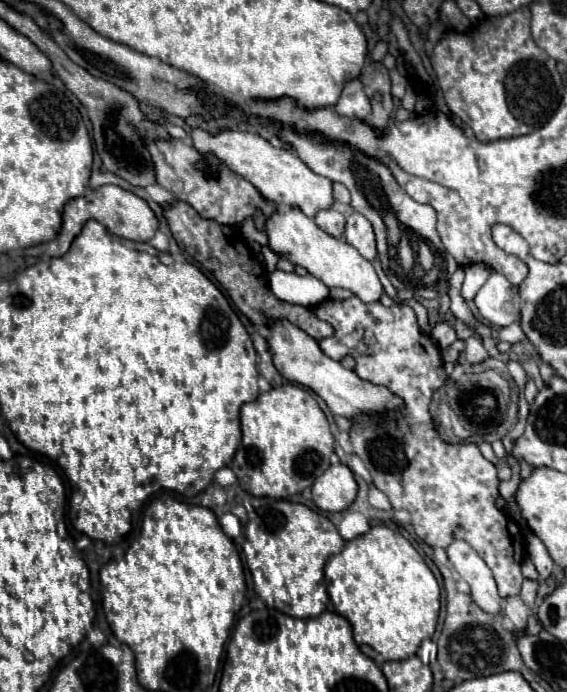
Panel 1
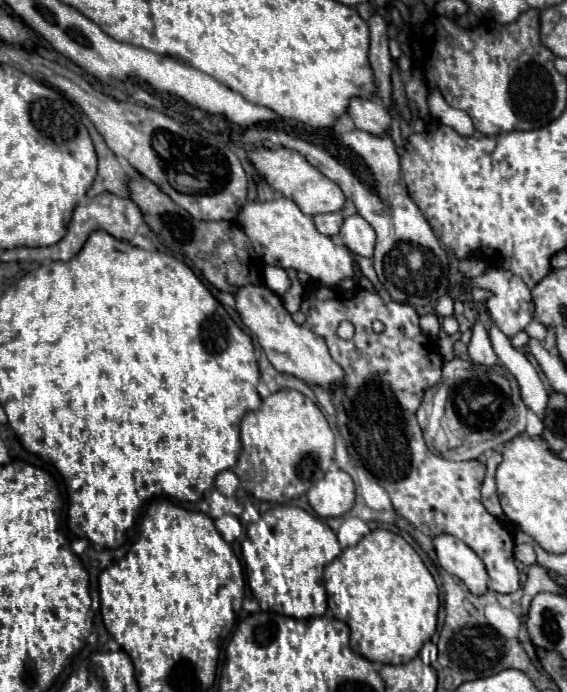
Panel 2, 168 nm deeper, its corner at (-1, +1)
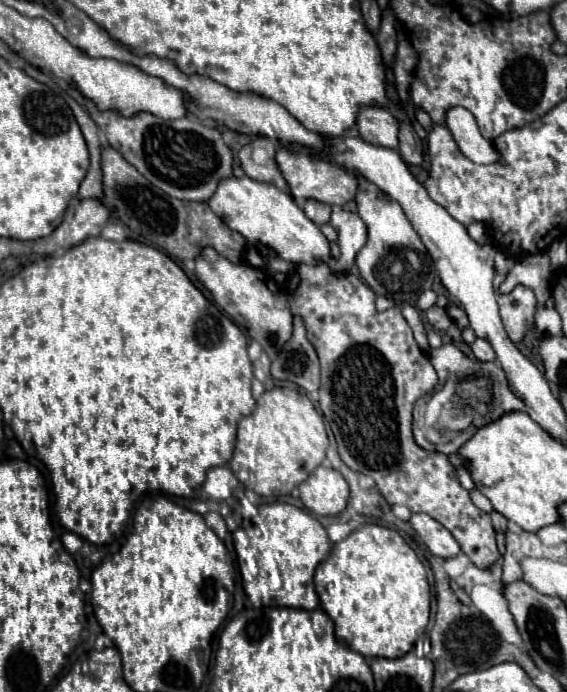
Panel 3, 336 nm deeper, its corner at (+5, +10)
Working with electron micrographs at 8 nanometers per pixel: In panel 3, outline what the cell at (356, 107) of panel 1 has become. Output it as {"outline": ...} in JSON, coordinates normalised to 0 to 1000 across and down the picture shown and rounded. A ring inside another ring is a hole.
{"outline":[[[663,153],[638,156],[628,173],[628,182],[642,205],[691,214],[691,217],[702,214],[705,173],[688,159],[681,162],[677,156],[663,156]]]}

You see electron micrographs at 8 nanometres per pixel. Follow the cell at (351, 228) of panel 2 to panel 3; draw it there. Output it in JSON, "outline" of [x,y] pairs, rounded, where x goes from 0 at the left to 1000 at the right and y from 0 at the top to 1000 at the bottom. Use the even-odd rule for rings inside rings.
{"outline":[[[589,301],[582,324],[596,335],[600,371],[591,380],[586,373],[577,382],[591,395],[610,395],[624,382],[624,370],[646,353],[646,324],[638,324],[631,309],[610,306],[603,301]]]}

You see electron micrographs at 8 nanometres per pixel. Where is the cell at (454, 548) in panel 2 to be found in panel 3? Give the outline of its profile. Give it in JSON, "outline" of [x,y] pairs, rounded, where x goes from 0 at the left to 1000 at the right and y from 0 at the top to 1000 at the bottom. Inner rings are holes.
{"outline":[[[727,743],[720,754],[762,801],[776,806],[797,806],[811,801],[811,792],[801,775],[794,775],[794,769],[787,769],[787,763],[780,763],[780,757],[772,757],[765,749],[751,743]]]}

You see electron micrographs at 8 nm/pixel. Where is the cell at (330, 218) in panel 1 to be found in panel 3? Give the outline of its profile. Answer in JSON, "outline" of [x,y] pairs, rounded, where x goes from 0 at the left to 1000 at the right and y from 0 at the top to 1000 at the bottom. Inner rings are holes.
{"outline":[[[540,289],[533,295],[536,301],[536,309],[557,324],[557,327],[568,327],[575,321],[582,321],[582,306],[586,306],[586,298],[582,295],[571,295],[571,292],[561,292],[561,289]]]}

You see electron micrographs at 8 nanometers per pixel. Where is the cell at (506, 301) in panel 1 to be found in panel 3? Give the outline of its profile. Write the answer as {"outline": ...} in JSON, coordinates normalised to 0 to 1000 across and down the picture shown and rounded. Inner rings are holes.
{"outline":[[[910,413],[899,425],[878,428],[882,439],[882,457],[885,468],[892,474],[896,488],[907,497],[917,497],[942,468],[942,454],[945,454],[945,428],[935,416],[928,413]]]}

